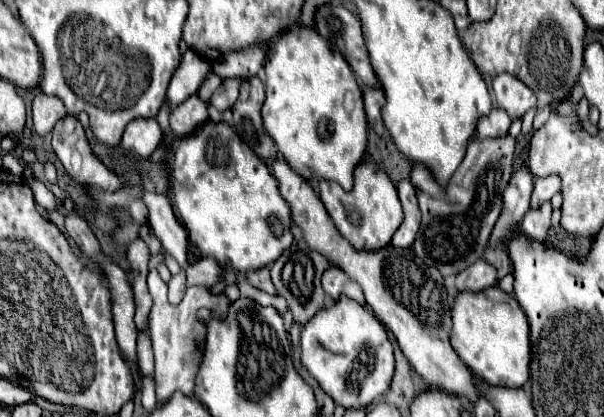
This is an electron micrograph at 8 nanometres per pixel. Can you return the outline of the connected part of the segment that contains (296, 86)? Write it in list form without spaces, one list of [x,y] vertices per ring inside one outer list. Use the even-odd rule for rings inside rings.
[[[291,27],[273,43],[263,69],[267,75],[263,121],[289,167],[303,179],[329,179],[349,191],[353,187],[353,171],[361,163],[367,147],[367,117],[363,109],[363,89],[347,59],[333,49],[329,41],[321,39],[315,29]]]

